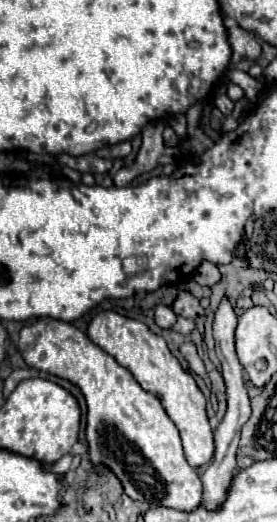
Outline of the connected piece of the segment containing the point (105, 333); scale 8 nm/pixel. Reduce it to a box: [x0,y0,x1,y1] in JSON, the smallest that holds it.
[88,311,214,467]

